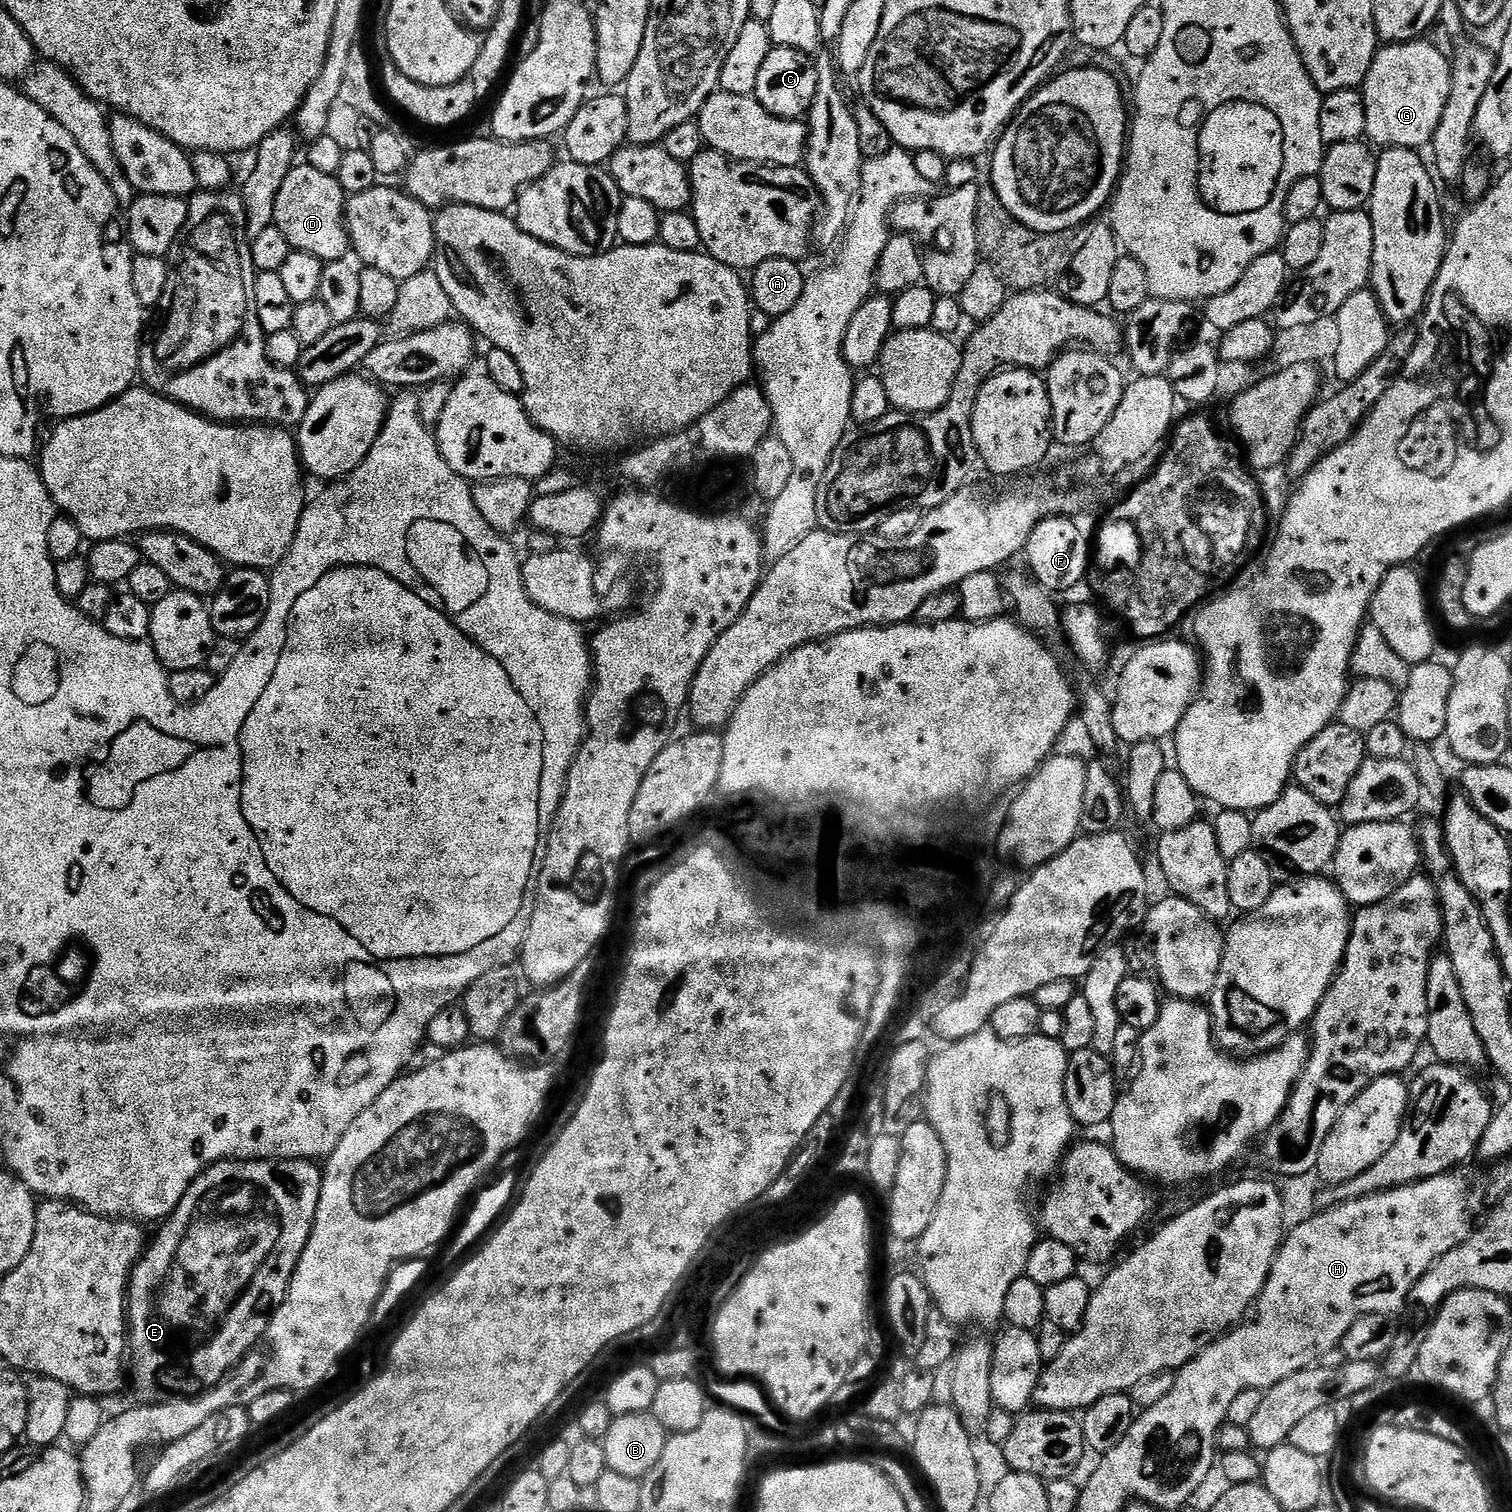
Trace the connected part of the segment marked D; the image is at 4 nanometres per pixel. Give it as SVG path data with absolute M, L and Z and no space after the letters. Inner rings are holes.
M300 162L290 170L290 174L286 174L286 182L282 182L282 190L278 190L278 202L274 202L274 227L286 234L286 242L290 242L290 246L297 252L314 254L325 262L341 260L350 252L348 225L344 222L345 207L346 194L335 176L322 174L322 170L314 170L314 166Z

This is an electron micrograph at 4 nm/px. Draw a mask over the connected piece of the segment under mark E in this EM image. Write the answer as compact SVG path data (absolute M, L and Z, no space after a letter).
M219 1160L217 1164L211 1164L197 1180L193 1180L179 1206L157 1227L160 1229L157 1230L156 1237L147 1241L144 1254L134 1266L132 1277L128 1279L127 1355L130 1357L130 1388L132 1384L141 1401L163 1402L169 1398L195 1398L222 1382L222 1378L226 1378L259 1345L272 1321L272 1313L286 1298L292 1275L302 1258L302 1250L306 1250L306 1242L318 1214L318 1198L322 1194L323 1181L321 1165L314 1160Z

